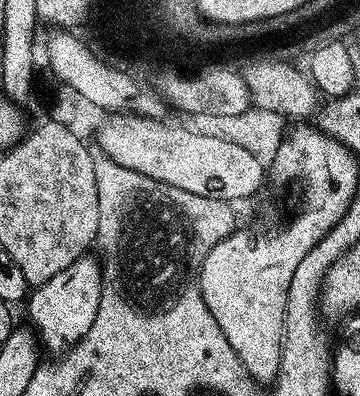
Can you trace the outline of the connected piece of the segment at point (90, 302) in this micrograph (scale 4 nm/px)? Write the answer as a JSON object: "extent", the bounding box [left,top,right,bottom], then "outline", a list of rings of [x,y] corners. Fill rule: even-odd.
{"extent":[27,254,101,354],"outline":[[[89,254],[80,256],[75,262],[71,262],[71,266],[67,266],[67,270],[55,274],[55,278],[36,285],[27,297],[30,320],[28,323],[39,337],[40,343],[57,352],[53,354],[64,353],[74,344],[78,344],[83,334],[91,330],[95,322],[95,314],[99,314],[101,265],[91,257],[92,255]]]}

